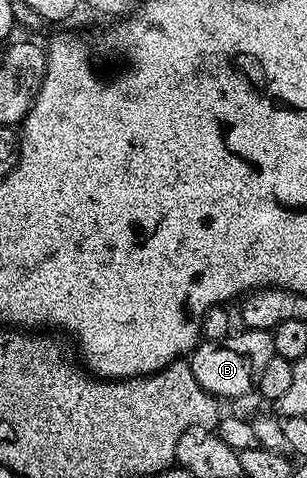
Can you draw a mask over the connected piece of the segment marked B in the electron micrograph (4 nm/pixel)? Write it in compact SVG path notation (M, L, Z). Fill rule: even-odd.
M242 329L239 335L231 333L223 339L206 339L190 352L188 362L196 381L219 401L242 399L258 385L260 373L275 359L274 337L269 330Z

